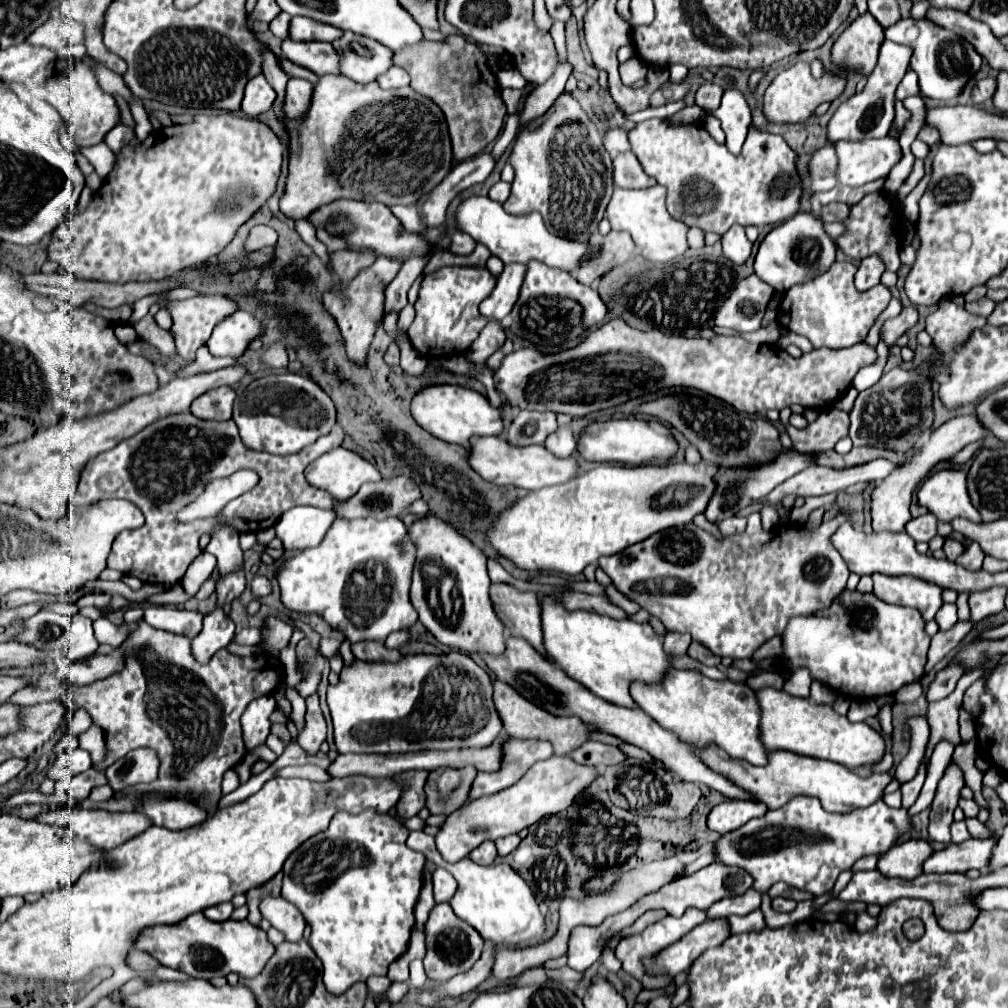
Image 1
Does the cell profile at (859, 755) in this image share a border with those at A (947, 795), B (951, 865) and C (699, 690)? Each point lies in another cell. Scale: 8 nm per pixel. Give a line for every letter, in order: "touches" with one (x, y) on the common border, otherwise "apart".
A: apart
B: apart
C: touches (760, 721)

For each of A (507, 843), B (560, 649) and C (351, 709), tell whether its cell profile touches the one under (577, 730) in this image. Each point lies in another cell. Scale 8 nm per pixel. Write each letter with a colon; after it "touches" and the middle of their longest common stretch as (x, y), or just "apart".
A: apart
B: apart
C: touches (495, 707)

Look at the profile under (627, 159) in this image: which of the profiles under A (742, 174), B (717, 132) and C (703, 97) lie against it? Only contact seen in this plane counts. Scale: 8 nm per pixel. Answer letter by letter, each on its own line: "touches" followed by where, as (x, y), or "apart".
A: touches (642, 167)
B: apart
C: apart

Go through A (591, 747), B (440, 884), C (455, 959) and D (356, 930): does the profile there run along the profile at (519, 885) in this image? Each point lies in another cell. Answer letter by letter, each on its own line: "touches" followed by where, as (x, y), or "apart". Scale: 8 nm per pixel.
A: apart
B: touches (452, 877)
C: touches (466, 923)
D: touches (412, 848)

